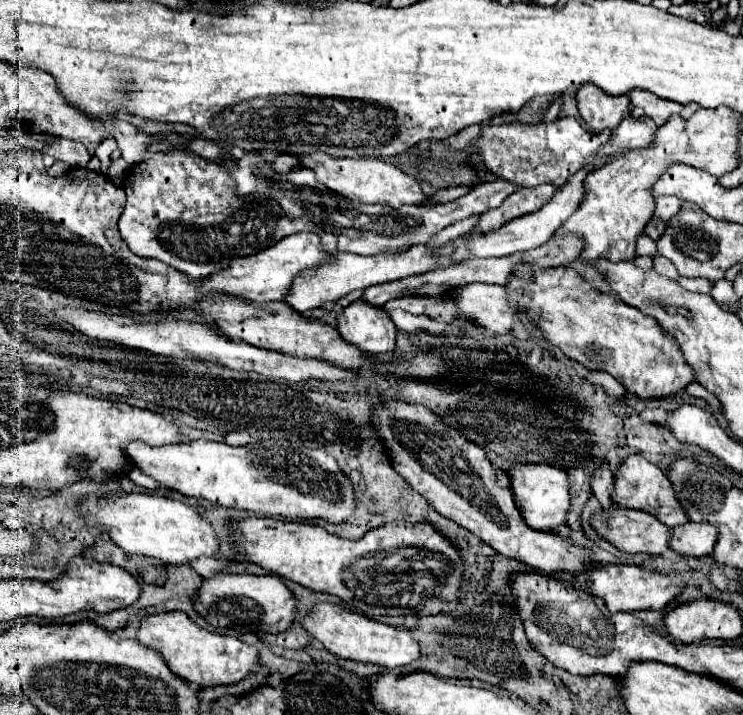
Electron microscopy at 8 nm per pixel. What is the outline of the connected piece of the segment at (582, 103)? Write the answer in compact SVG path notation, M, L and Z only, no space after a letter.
M593 83L581 87L577 91L577 107L581 119L591 127L593 133L601 133L603 129L615 129L623 119L629 117L629 97L609 99L603 91L597 91Z

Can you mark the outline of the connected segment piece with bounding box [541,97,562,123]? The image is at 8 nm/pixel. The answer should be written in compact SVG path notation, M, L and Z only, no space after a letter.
M557 97L553 100L553 102L550 104L548 109L543 113L541 117L541 122L552 122L555 119L557 119L558 114L561 110L562 106L562 99L560 97Z

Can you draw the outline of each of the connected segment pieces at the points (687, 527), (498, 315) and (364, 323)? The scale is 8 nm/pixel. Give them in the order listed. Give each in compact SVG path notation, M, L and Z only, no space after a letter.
M685 523L673 529L671 549L683 557L705 557L713 555L717 543L717 527L709 523Z
M471 283L461 291L451 291L459 303L461 315L473 317L493 335L505 335L513 331L513 321L519 317L517 307L507 301L507 291L501 285Z
M353 301L337 315L337 323L341 337L367 355L395 351L397 329L381 307L367 305L365 301Z

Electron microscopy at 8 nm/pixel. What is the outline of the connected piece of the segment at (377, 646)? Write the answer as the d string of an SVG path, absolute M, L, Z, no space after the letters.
M321 603L321 605L313 607L311 613L303 619L303 627L309 631L309 635L313 635L317 641L321 641L325 645L325 649L329 649L331 653L335 653L341 659L375 663L375 665L393 669L393 667L409 665L415 659L423 657L419 643L411 637L411 631L369 619L369 617L349 611L341 605Z

